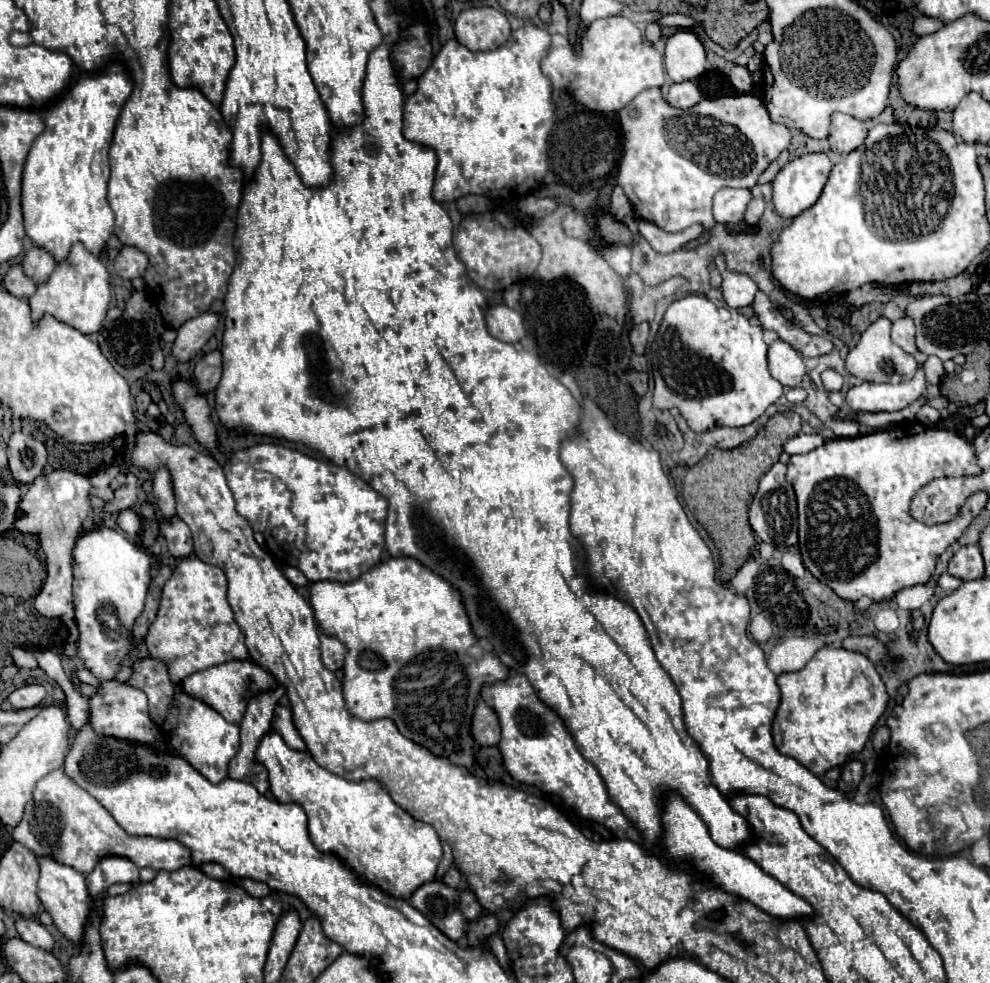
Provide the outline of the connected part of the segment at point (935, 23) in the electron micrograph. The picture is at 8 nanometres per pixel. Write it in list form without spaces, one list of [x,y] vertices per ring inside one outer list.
[[[919,16],[915,18],[915,24],[913,24],[913,32],[917,36],[925,36],[925,34],[933,34],[937,32],[941,26],[939,20],[933,20],[933,18],[927,18],[927,16]]]

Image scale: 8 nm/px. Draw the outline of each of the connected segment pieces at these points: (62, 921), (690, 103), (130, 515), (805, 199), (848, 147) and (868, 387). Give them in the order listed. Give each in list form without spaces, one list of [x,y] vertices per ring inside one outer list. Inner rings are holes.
[[[47,856],[37,858],[39,860],[39,868],[41,868],[41,876],[39,876],[39,900],[43,902],[45,910],[51,914],[53,924],[65,934],[67,940],[71,940],[73,944],[79,944],[83,938],[83,930],[85,930],[85,922],[87,916],[91,912],[91,896],[85,884],[85,876],[81,872],[77,872],[71,866],[59,864],[57,860],[51,860]]]
[[[681,82],[681,84],[671,84],[667,102],[673,108],[693,108],[695,104],[701,102],[701,92],[695,82]]]
[[[129,508],[129,510],[121,510],[117,516],[117,524],[123,532],[127,532],[127,536],[131,540],[139,540],[139,530],[141,530],[141,522],[139,516]]]
[[[803,154],[791,162],[787,162],[779,172],[777,176],[773,178],[771,182],[771,188],[773,188],[773,194],[771,194],[771,202],[773,202],[773,210],[785,218],[785,220],[791,220],[795,216],[799,216],[803,210],[811,208],[821,192],[823,192],[823,186],[827,182],[827,176],[831,172],[831,160],[827,154]]]
[[[835,112],[831,116],[831,132],[829,132],[827,140],[829,140],[829,148],[833,152],[849,154],[855,148],[859,148],[865,138],[867,138],[865,122],[853,118],[853,116],[841,114],[841,112]]]
[[[923,368],[909,382],[901,384],[873,384],[863,382],[849,388],[845,402],[853,412],[895,412],[915,402],[927,388]]]

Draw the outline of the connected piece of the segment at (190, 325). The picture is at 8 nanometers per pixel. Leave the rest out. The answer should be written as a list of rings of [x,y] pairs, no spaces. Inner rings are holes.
[[[209,312],[187,320],[177,330],[177,338],[173,342],[171,356],[177,362],[191,360],[197,352],[201,352],[201,348],[207,344],[207,340],[215,334],[215,328],[217,328],[217,316],[209,314]]]

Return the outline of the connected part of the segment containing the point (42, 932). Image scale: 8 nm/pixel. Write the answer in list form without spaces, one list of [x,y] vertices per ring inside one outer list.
[[[17,918],[17,922],[15,922],[15,926],[17,926],[17,932],[19,932],[19,936],[25,940],[25,942],[29,942],[29,944],[33,944],[33,946],[37,946],[37,948],[43,948],[43,950],[51,950],[53,948],[53,938],[51,938],[51,934],[47,932],[47,928],[41,924],[41,922],[37,922],[35,918]]]

